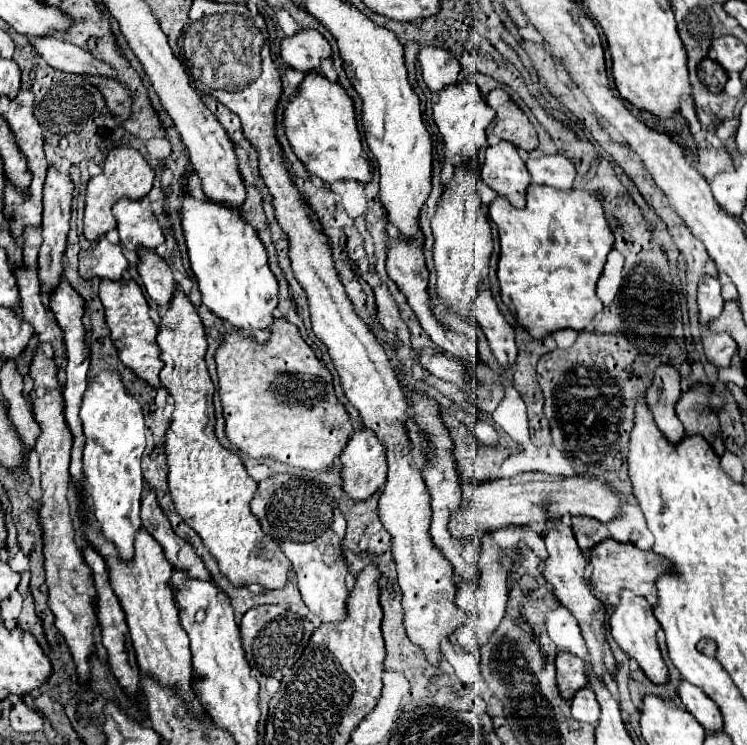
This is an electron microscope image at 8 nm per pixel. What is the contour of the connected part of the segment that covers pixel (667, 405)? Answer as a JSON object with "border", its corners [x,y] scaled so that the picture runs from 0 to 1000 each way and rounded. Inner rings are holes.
{"border":[[[890,489],[877,494],[874,515],[866,523],[866,540],[874,553],[874,561],[898,596],[906,596],[917,583],[917,574],[904,556],[904,540],[912,529],[909,513],[909,499],[901,491]]]}

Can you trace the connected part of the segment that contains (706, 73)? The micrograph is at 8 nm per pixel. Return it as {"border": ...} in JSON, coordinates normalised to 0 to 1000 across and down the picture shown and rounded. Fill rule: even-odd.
{"border":[[[944,78],[936,91],[933,91],[936,107],[952,121],[952,123],[965,123],[971,110],[973,110],[973,97],[952,78]]]}

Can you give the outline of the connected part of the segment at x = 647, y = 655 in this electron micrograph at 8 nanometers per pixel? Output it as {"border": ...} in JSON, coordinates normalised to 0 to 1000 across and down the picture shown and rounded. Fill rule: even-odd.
{"border":[[[834,795],[831,797],[831,805],[823,816],[823,821],[818,824],[818,854],[821,859],[829,864],[829,870],[842,878],[845,883],[850,883],[850,889],[855,891],[855,897],[863,902],[863,907],[869,913],[874,913],[874,918],[893,918],[896,915],[896,899],[885,883],[885,875],[882,875],[882,867],[880,867],[880,846],[885,843],[880,830],[874,827],[874,816],[871,811],[858,803],[858,800],[850,800],[845,795]]]}

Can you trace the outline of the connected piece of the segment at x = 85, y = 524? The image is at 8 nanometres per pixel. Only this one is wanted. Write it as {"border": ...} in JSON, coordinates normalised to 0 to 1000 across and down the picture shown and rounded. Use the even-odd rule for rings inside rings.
{"border":[[[111,658],[108,668],[103,668],[100,690],[106,698],[106,714],[108,714],[111,725],[116,730],[122,730],[143,754],[146,781],[167,819],[189,902],[205,907],[207,913],[213,913],[221,921],[234,921],[237,929],[242,932],[242,937],[248,942],[253,942],[253,953],[261,961],[274,966],[274,950],[269,948],[264,934],[258,934],[258,926],[253,923],[253,913],[256,913],[253,856],[240,838],[240,821],[234,816],[232,792],[224,784],[224,779],[229,776],[232,760],[221,752],[216,730],[194,709],[189,709],[181,719],[178,752],[162,752],[162,746],[157,744],[159,738],[146,728],[146,722],[141,725],[141,719],[133,714],[133,709],[124,706],[124,695],[119,695],[122,685],[116,677],[116,658]]]}

